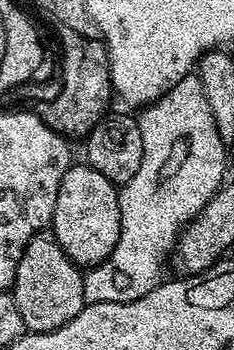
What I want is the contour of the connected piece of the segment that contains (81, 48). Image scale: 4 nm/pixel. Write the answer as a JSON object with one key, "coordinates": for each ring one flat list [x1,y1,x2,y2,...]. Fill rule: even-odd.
{"coordinates":[[70,28,57,29,62,50,62,90,58,91,52,101,40,104,34,108,38,118,44,120,53,131,70,140,85,138,107,111,107,104,113,97,111,84,110,58,107,56,105,43,98,38,80,36]]}

